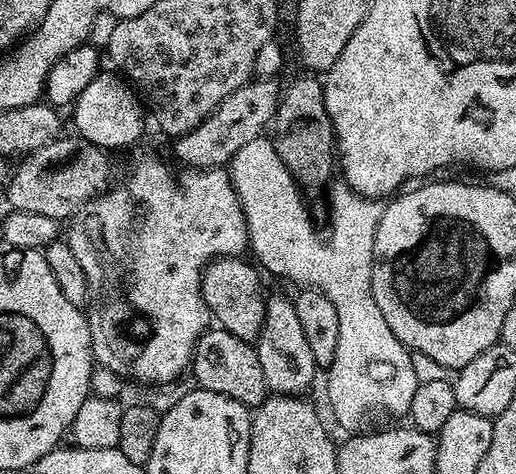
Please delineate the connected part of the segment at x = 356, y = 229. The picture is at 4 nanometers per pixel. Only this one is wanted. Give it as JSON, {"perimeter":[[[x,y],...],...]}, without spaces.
{"perimeter":[[[261,135],[250,139],[250,143],[246,143],[246,147],[242,147],[236,154],[232,156],[230,162],[230,176],[232,186],[238,195],[238,199],[242,203],[242,211],[246,219],[246,227],[248,228],[248,243],[250,246],[251,256],[254,258],[255,264],[261,270],[269,269],[272,273],[277,273],[280,277],[289,277],[292,281],[297,281],[297,286],[311,287],[313,289],[321,289],[330,299],[330,303],[334,303],[334,312],[338,315],[338,347],[334,347],[334,359],[326,367],[328,373],[328,405],[332,408],[332,417],[347,432],[352,435],[359,434],[361,431],[367,430],[371,421],[376,421],[379,417],[401,417],[403,418],[410,411],[410,403],[414,400],[414,391],[420,386],[421,381],[414,375],[414,363],[412,362],[412,353],[398,339],[398,335],[394,335],[394,331],[390,331],[390,323],[386,323],[382,311],[378,311],[378,303],[374,303],[374,287],[372,286],[372,260],[374,259],[374,239],[378,231],[378,223],[384,214],[385,202],[380,199],[370,197],[359,197],[349,185],[336,183],[331,186],[332,189],[332,226],[328,229],[328,237],[319,237],[316,229],[312,226],[312,217],[308,214],[308,209],[304,206],[305,198],[302,196],[302,190],[296,184],[296,180],[290,175],[290,171],[286,167],[286,163],[282,163],[282,159],[278,155],[275,144],[271,140],[267,141],[267,136]]]}

